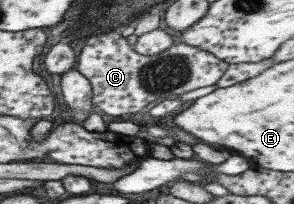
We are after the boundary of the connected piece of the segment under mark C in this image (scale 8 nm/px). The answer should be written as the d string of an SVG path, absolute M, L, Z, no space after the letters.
M115 31L91 36L85 42L85 46L79 54L76 68L92 86L92 104L95 111L111 116L120 116L121 118L125 118L129 113L139 114L149 104L153 104L155 107L157 102L161 103L167 99L173 99L174 96L179 97L183 93L195 90L195 88L216 84L230 66L213 54L195 49L184 43L175 44L161 55L154 56L142 56L133 49L128 41Z

